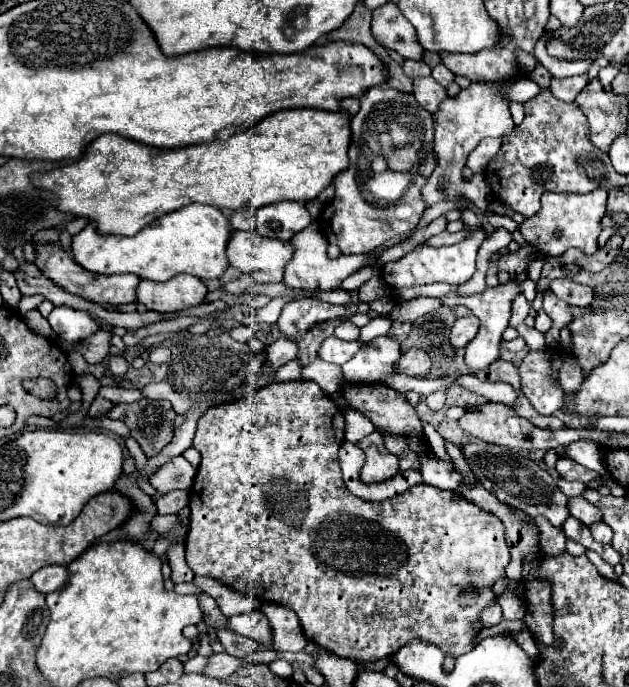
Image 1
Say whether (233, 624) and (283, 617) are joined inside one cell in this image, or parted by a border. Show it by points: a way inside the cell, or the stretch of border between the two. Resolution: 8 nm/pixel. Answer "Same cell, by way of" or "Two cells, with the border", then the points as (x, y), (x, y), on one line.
Two cells, with the border (261, 610), (262, 613), (266, 616), (269, 626), (272, 630), (270, 647)

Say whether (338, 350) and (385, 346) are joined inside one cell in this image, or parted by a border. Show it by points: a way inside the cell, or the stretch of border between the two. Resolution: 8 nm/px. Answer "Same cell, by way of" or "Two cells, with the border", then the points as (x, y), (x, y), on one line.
Two cells, with the border (341, 366), (345, 365), (348, 361), (350, 361), (350, 359), (352, 359), (352, 357), (356, 355), (356, 353), (361, 349), (361, 346), (363, 345)

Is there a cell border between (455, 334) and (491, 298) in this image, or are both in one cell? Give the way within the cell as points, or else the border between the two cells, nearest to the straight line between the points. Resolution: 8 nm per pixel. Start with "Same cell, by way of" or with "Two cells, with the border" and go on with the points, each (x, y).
Two cells, with the border (463, 350), (476, 337), (479, 331), (479, 319), (471, 314)

